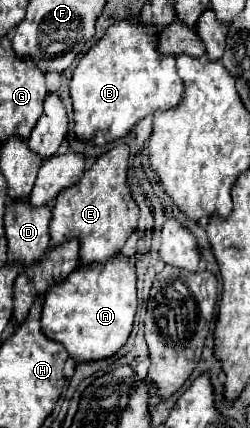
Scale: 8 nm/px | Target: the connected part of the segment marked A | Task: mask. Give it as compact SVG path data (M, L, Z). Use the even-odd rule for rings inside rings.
M115 255L109 263L101 263L97 267L79 265L63 283L47 291L41 331L51 341L61 343L77 365L113 357L125 345L133 329L137 311L135 281L137 275L133 259L121 255Z

